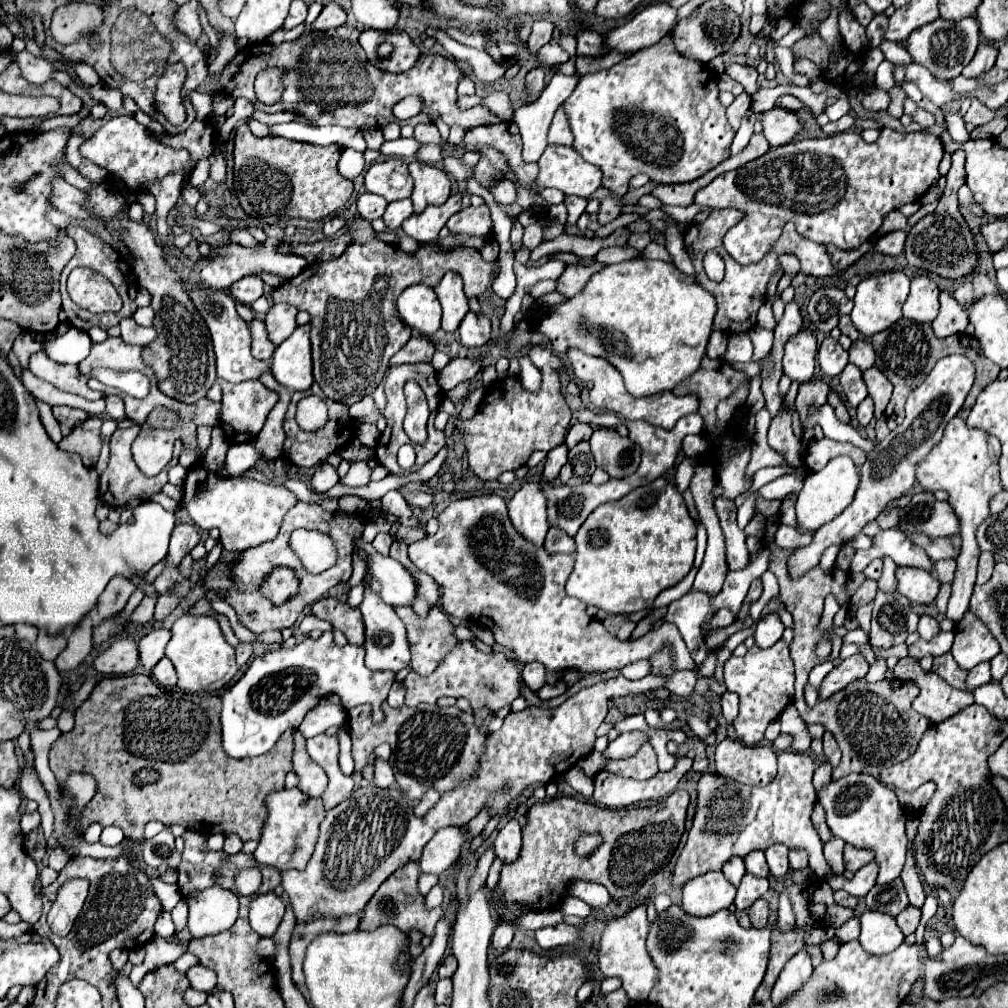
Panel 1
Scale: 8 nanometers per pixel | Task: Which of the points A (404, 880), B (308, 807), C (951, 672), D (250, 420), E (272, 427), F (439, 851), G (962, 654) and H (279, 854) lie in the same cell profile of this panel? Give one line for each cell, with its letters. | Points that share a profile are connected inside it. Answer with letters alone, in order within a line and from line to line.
A
B H
C
D
E
F
G

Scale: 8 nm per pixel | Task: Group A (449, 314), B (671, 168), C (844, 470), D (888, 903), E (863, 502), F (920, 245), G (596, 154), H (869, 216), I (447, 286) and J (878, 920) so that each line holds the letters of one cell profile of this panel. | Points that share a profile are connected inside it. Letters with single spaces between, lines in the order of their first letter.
A I
B G
C
D
E
F
H
J

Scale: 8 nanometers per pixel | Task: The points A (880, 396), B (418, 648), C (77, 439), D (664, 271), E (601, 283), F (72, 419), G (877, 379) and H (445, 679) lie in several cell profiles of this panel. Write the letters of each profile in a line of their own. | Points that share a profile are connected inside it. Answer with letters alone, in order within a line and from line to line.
A G
B
C
D E
F
H

